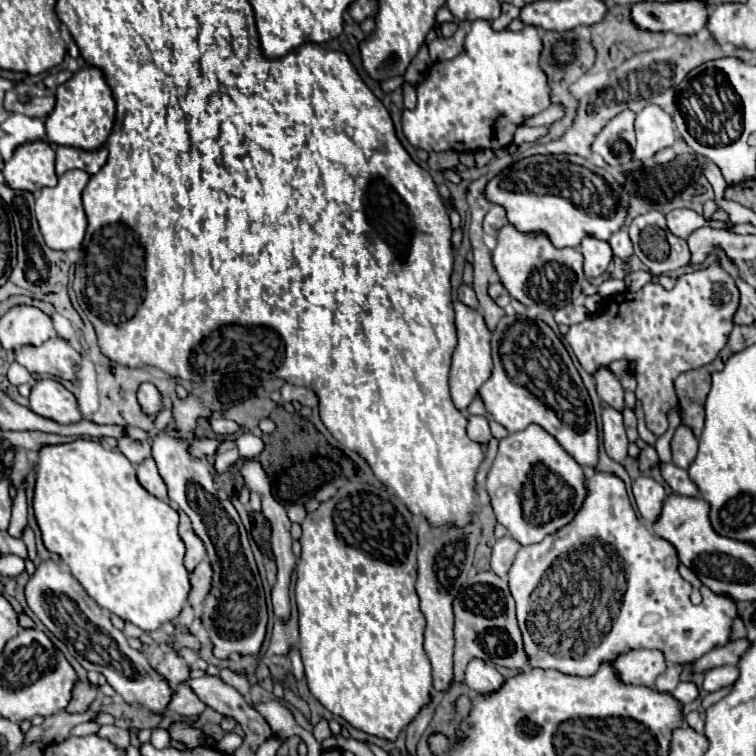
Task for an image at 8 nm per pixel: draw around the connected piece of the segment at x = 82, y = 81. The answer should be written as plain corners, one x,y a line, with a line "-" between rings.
85,66
77,70
65,84
57,88
55,98
57,98
55,108
45,118
49,142
61,144
61,146
75,146
81,150
97,150
99,146
105,144
115,122
115,100
99,68

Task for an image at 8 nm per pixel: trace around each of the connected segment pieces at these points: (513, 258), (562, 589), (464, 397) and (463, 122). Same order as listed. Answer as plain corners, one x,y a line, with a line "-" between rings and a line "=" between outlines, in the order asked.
511,224
503,226
497,234
497,246
493,250
493,264
507,292
521,304
541,310
557,310
581,296
583,254
577,248
555,248
545,236
523,234
=
595,470
593,476
585,478
587,482
587,498
583,500
583,506
579,508
579,514
575,514
575,518
563,526
563,530
559,530
559,534
549,534
543,542
539,544
531,544
531,546
523,546
519,550
519,554
515,556
515,562
509,570
509,588
511,594
517,602
517,620
523,632
523,642
525,642
525,650
529,656
529,666
533,668
553,668
559,670
563,674
571,674
571,676
591,676
597,672
597,668
603,662
613,662
621,652
627,650
635,650
635,648
653,648
653,650
661,650
665,656
667,664
687,664
693,662
697,658
701,658
703,654
707,654
709,650
717,648
717,646
725,646
729,642
731,636
731,624
737,616
737,602
729,596
729,594
715,594
711,590
707,590
707,586
701,586
701,604
693,604
691,602
691,584
685,582
679,574
679,558
677,558
677,550
671,542
655,536
651,530
647,530
639,518
635,516
631,502
627,498
627,490
625,484
619,476
609,474
609,472
599,472
=
455,302
455,328
457,328
457,348
453,352
453,364
451,364
451,398
459,410
467,410
471,400
477,396
479,386
491,376
491,332
485,324
485,318
479,314
479,310
471,310
463,302
=
475,20
475,22
471,22
471,30
469,30
467,36
465,36
461,54
457,54
453,60
445,60
445,62
435,62
435,64
431,64
427,76
417,84
417,106
415,106
413,110
403,108
403,134
405,134
405,138
411,142
411,146
423,148
423,150
427,150
427,152
443,152
443,150
473,152
473,150
485,150
485,148
489,148
489,150
499,150
499,148
509,146
511,140
513,140
515,130
517,130
527,118
531,118
531,116
543,112
543,110
549,106
547,76
543,74
543,70
541,70
541,66
539,66
541,50
543,50
543,44
541,44
541,38
539,38
535,26
525,26
521,32
511,32
511,30
495,32
487,20

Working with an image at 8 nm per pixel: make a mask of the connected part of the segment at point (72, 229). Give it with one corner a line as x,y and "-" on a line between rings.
69,170
63,176
59,176
59,184
53,188
41,188
34,193
35,217
39,222
41,234
49,248
53,250
71,250
79,248
85,236
87,218
81,206
81,192
89,182
89,174
85,170

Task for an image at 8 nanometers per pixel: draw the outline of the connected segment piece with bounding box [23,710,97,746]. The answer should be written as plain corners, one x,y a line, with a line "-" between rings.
61,710
59,714
47,718
41,726
33,726
27,734
25,734
25,746
29,746
31,742
43,742
43,744
51,744
51,742
63,742
65,738
71,736
71,728
81,724
81,722
87,722
87,720
93,720
97,716
97,712
93,710
87,710
85,714
69,714
65,710

